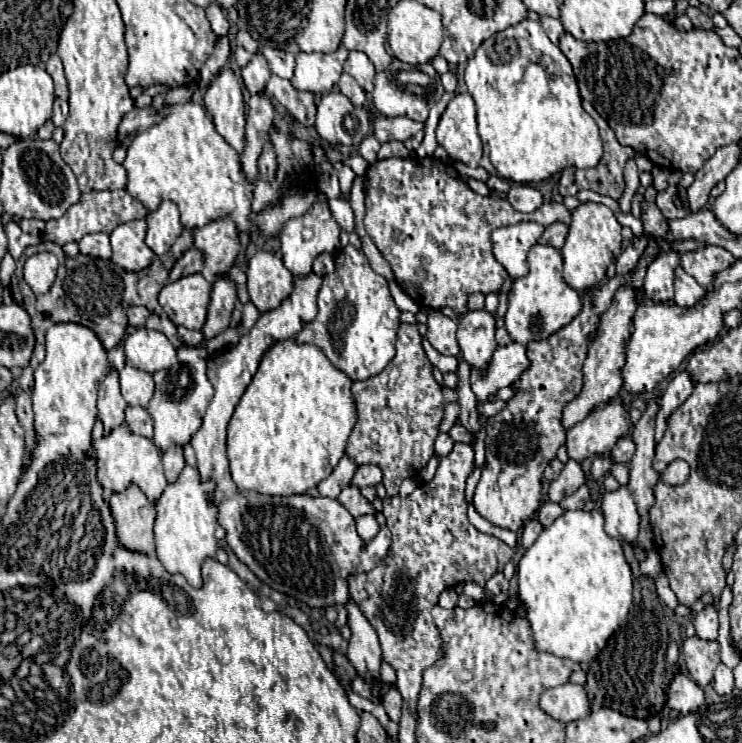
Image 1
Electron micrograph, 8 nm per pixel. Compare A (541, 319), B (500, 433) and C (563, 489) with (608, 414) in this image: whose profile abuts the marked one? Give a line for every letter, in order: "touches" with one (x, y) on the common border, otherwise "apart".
A: apart
B: touches (565, 436)
C: touches (575, 460)

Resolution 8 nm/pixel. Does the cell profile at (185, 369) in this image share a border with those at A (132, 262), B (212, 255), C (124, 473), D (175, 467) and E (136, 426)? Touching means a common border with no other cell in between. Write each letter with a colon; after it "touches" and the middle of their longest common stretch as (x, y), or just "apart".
A: apart
B: apart
C: touches (155, 446)
D: touches (170, 447)
E: touches (150, 421)

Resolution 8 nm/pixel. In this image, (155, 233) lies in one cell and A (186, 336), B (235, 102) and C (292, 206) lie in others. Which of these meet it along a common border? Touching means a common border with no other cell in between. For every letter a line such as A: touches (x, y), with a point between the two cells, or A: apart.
A: apart
B: apart
C: touches (175, 205)

